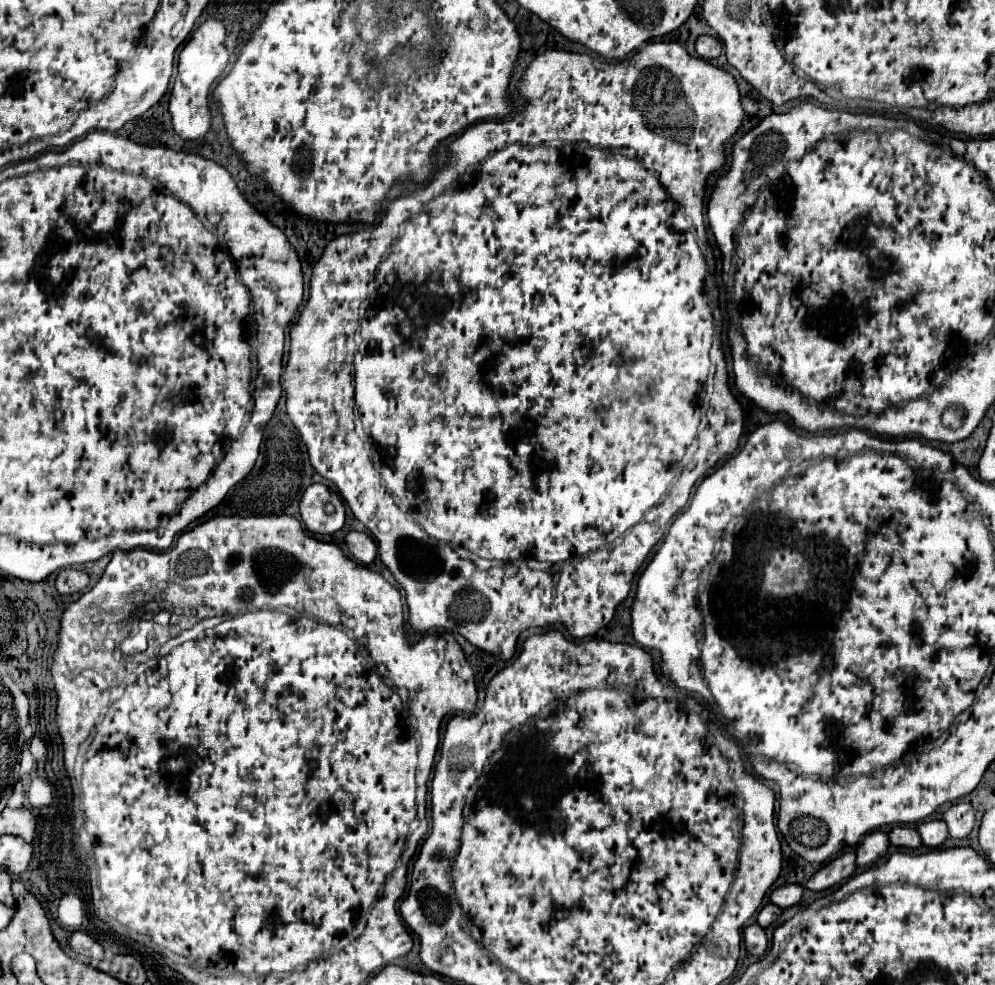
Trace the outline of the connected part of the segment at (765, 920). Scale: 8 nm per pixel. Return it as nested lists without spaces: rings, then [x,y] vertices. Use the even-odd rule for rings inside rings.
[[[766,904],[766,906],[760,910],[760,914],[758,914],[758,924],[760,924],[762,928],[770,926],[770,924],[778,918],[780,912],[782,912],[782,910],[780,910],[776,904]]]

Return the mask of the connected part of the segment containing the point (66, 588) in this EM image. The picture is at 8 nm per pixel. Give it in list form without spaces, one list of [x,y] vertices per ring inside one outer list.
[[[68,568],[62,570],[56,578],[56,590],[60,594],[78,594],[88,586],[88,574],[84,570]]]

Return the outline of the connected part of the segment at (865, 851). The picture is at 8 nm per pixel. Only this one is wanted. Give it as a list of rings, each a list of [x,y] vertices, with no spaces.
[[[876,830],[876,832],[868,834],[868,836],[862,840],[862,844],[858,846],[858,850],[856,850],[856,854],[858,854],[856,864],[858,864],[860,868],[866,868],[866,866],[874,864],[878,858],[882,858],[882,856],[886,854],[888,846],[890,846],[890,842],[888,842],[888,834],[886,834],[886,832]]]

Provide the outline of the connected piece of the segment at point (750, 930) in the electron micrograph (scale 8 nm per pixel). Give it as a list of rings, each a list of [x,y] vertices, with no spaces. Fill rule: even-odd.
[[[756,922],[744,928],[744,946],[746,946],[746,950],[748,950],[750,954],[754,954],[754,956],[764,956],[764,954],[766,954],[768,940],[766,940],[764,930],[762,930]]]

